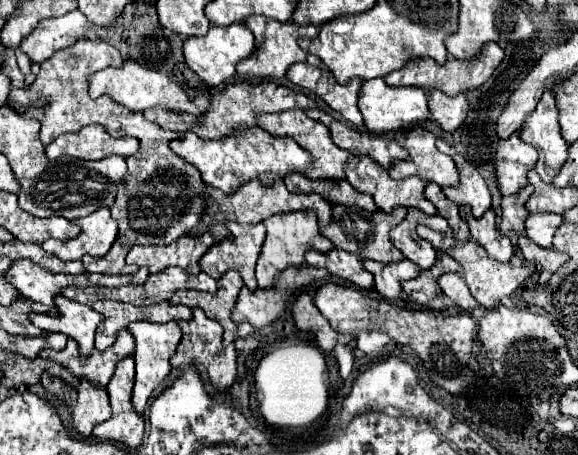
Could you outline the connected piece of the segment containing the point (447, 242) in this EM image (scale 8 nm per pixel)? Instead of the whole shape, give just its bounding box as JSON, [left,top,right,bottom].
[417,226,535,306]

